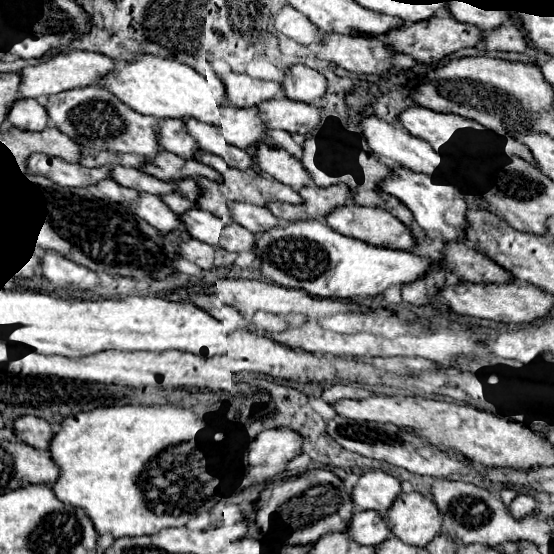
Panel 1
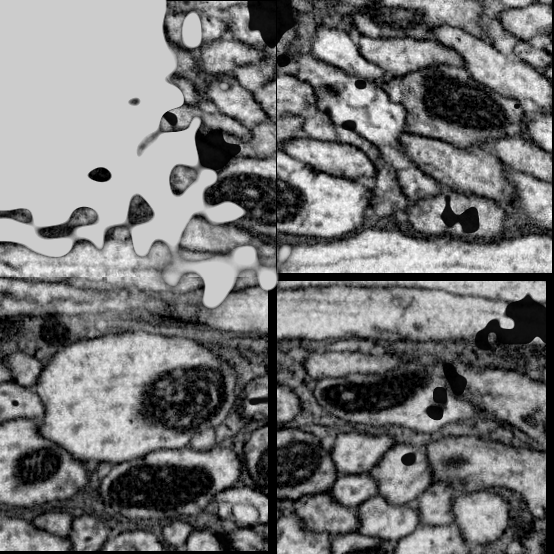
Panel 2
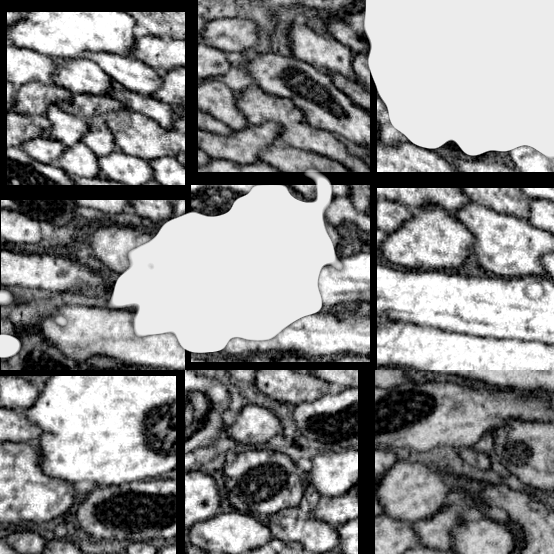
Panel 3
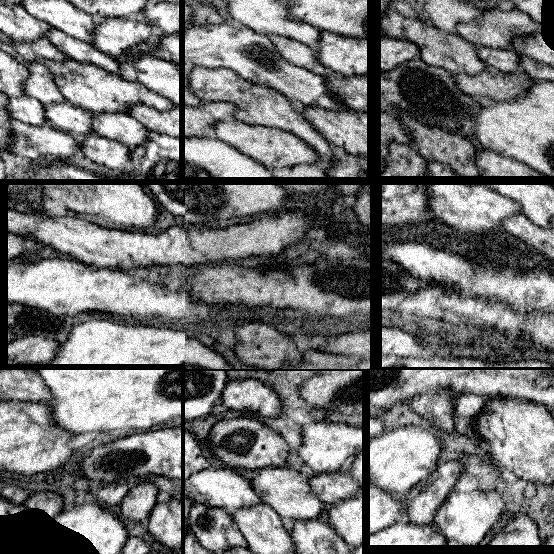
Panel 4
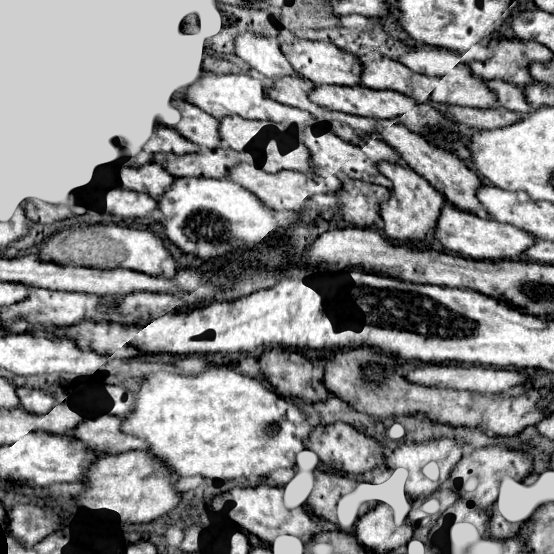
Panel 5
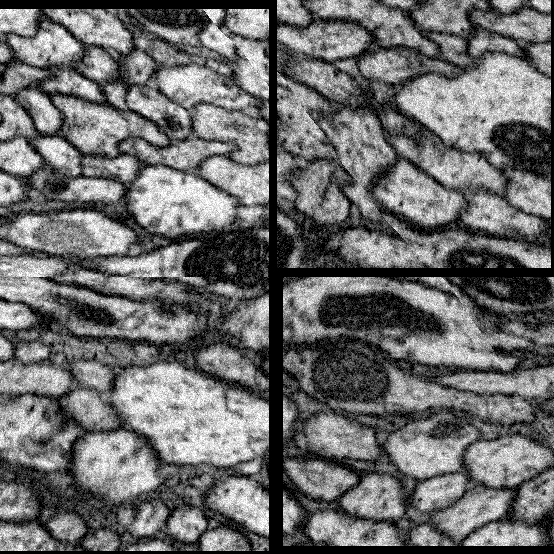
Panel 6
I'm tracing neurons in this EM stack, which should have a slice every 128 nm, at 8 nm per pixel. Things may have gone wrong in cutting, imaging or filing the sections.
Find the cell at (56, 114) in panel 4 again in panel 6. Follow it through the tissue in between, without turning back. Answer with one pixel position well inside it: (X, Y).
(58, 156)

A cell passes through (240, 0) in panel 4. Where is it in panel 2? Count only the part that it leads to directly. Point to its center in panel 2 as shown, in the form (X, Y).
(333, 46)

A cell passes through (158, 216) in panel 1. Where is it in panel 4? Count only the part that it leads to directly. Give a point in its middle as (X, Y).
(28, 111)

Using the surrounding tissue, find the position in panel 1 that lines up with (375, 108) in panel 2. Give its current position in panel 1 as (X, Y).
(408, 176)

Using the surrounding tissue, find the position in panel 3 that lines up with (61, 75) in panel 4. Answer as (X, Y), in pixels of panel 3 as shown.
(99, 118)

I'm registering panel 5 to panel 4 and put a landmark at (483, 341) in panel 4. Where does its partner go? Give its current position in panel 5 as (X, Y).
(536, 366)

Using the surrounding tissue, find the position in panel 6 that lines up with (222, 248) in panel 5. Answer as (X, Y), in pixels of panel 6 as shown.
(210, 242)

